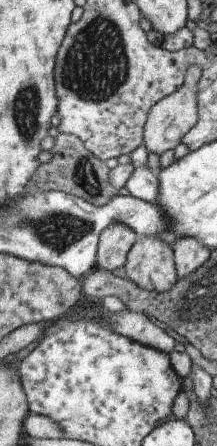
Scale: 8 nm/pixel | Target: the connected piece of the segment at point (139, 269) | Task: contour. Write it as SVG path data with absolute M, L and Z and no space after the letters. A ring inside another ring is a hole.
M139 236L127 251L123 269L127 282L146 292L169 291L176 279L172 247L158 236Z

